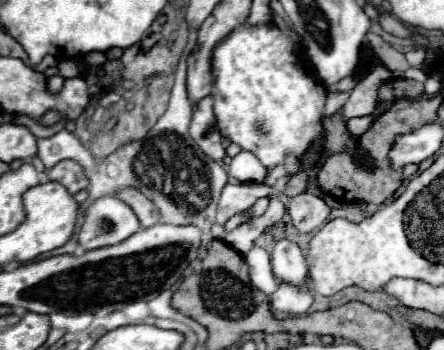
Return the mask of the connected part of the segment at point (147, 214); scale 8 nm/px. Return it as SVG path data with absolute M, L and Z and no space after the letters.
M124 189L124 191L118 193L118 197L134 209L134 213L138 215L142 227L150 227L150 225L158 223L160 215L158 215L156 205L146 195L142 195L140 191L136 191L136 189Z

